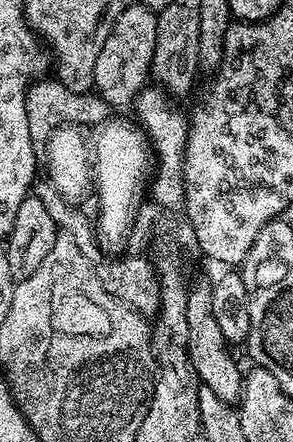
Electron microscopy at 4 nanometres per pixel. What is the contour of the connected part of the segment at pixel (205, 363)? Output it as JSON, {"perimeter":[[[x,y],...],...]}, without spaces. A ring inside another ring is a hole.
{"perimeter":[[[209,282],[207,283],[198,283],[193,286],[191,286],[189,288],[189,290],[187,290],[186,292],[186,312],[189,313],[189,317],[188,317],[188,345],[186,346],[186,348],[188,349],[188,353],[190,354],[190,363],[191,365],[194,366],[194,371],[196,372],[196,374],[198,375],[198,382],[199,384],[201,384],[201,386],[203,387],[207,387],[208,389],[212,389],[213,393],[216,393],[216,395],[218,397],[220,397],[221,401],[224,401],[228,404],[234,405],[237,404],[239,402],[239,399],[241,397],[241,393],[242,393],[242,382],[243,382],[243,378],[244,378],[244,371],[243,369],[241,370],[240,368],[238,368],[238,363],[236,360],[234,360],[234,355],[232,352],[232,347],[231,344],[226,342],[226,338],[224,337],[224,333],[220,333],[220,325],[217,324],[216,322],[216,316],[213,315],[212,313],[212,286]]]}

